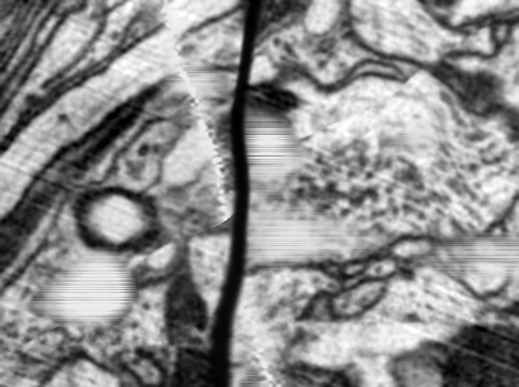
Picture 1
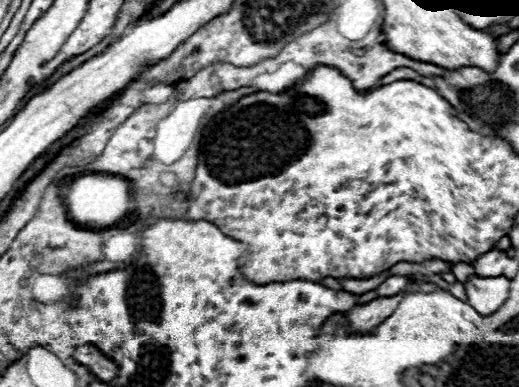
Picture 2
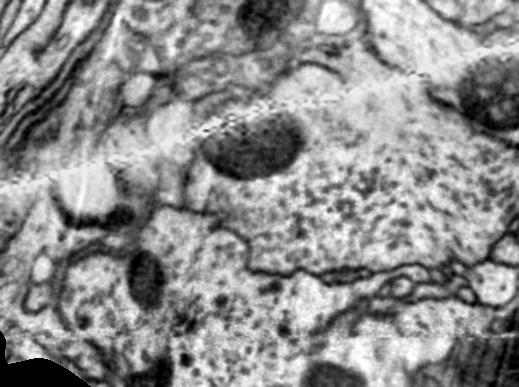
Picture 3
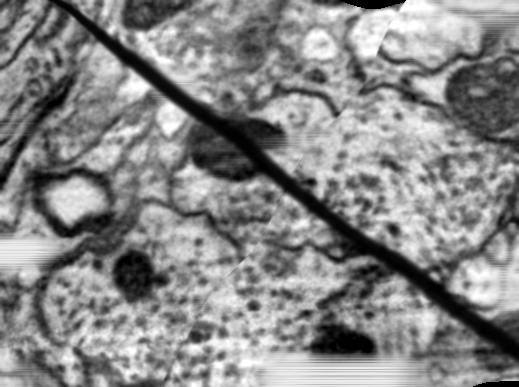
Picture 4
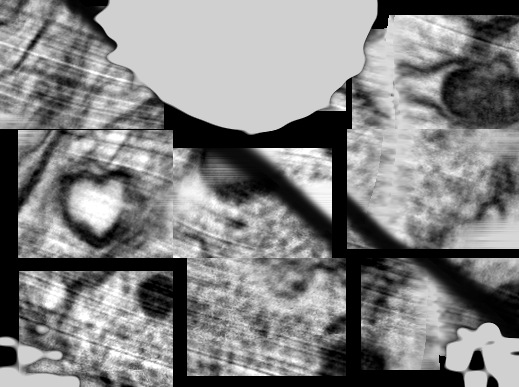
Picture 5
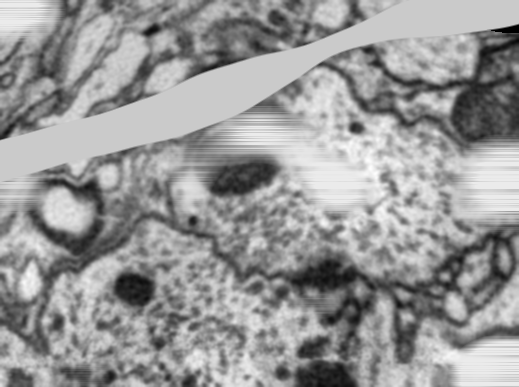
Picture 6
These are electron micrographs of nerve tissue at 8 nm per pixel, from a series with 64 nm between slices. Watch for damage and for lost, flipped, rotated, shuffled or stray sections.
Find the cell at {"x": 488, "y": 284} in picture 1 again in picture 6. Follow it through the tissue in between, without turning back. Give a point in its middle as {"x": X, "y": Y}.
{"x": 477, "y": 264}

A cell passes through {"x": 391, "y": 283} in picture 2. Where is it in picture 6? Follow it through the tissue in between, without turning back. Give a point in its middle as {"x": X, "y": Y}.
{"x": 407, "y": 317}

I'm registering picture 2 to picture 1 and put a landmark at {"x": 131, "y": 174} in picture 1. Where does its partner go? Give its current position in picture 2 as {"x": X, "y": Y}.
{"x": 123, "y": 156}

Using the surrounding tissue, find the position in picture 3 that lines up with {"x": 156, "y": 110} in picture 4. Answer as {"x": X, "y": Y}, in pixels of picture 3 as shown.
{"x": 146, "y": 113}

